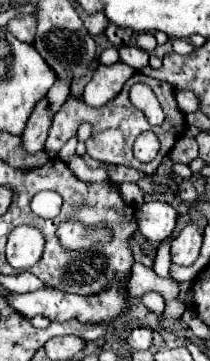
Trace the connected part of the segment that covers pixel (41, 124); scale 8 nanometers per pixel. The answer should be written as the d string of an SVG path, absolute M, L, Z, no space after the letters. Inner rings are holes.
M42 98L40 104L34 108L34 112L24 128L24 134L22 134L22 148L28 154L36 154L36 152L44 150L44 142L46 142L52 118L54 118L54 114L48 110L48 100Z

